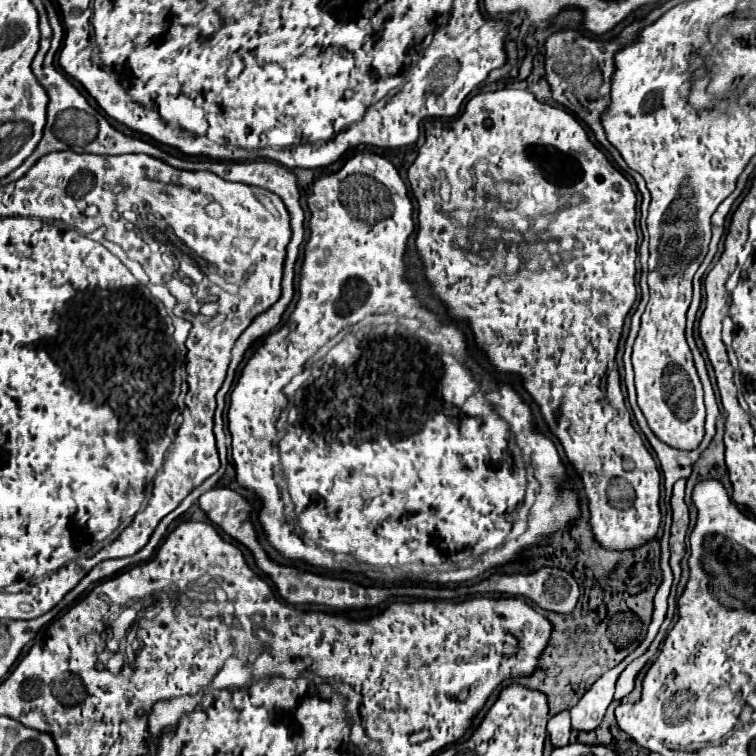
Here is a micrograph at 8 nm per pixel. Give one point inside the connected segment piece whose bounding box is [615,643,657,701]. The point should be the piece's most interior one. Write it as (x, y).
(624, 684)

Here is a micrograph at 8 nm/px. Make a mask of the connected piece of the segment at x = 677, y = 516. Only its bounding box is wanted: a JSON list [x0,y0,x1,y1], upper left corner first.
[671,479,689,541]

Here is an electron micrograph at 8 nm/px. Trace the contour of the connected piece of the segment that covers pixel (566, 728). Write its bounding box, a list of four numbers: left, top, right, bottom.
[547,711,571,747]

